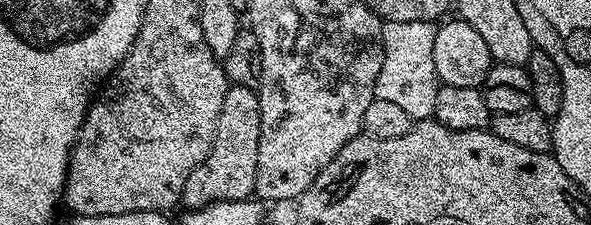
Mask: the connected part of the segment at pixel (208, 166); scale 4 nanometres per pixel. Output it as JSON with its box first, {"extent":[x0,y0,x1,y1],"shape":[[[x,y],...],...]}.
{"extent":[182,86,260,208],"shape":[[[229,86],[222,113],[218,113],[216,136],[210,153],[186,177],[182,203],[185,208],[205,207],[218,201],[249,198],[256,190],[258,137],[260,136],[260,97],[253,88]]]}

